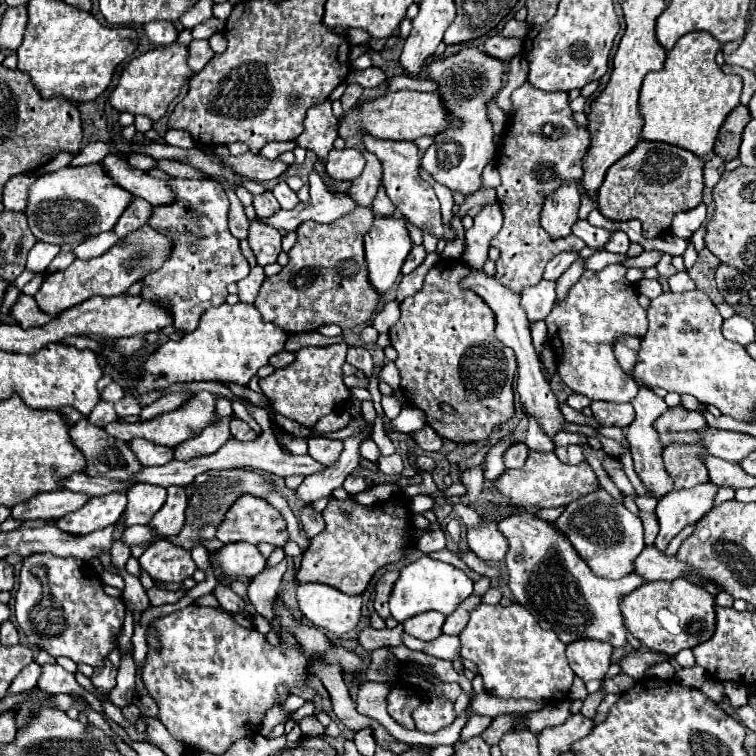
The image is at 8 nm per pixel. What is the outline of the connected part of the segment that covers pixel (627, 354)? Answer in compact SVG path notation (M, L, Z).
M624 337L624 339L620 339L620 341L616 343L616 347L614 347L616 359L618 359L618 363L622 365L624 373L628 373L628 376L632 378L639 387L646 387L643 381L634 379L632 374L638 349L640 349L640 339L638 339L638 337Z

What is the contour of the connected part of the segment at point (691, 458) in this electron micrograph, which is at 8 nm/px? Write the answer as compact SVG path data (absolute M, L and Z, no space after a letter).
M670 445L664 449L664 465L668 475L674 479L676 489L692 489L708 481L704 463L696 457L702 449L696 445Z

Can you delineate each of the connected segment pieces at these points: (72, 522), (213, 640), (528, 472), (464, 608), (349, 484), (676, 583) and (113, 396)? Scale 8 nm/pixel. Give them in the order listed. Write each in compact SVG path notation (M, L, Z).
M108 493L104 497L92 497L78 511L72 511L72 513L60 517L56 521L56 527L60 527L60 531L68 531L70 535L88 535L92 531L98 531L98 529L104 529L108 525L114 525L120 519L120 515L124 513L124 507L126 507L126 493Z
M190 605L156 619L156 629L160 639L154 639L154 647L148 647L148 657L142 667L142 681L158 703L160 721L178 741L196 745L214 755L222 755L234 741L250 737L258 731L264 713L278 699L276 687L280 683L284 683L286 689L302 689L306 687L308 677L314 677L306 669L308 657L292 637L290 643L284 641L278 647L272 647L262 633L240 627L222 609Z
M554 451L550 453L530 453L528 461L520 469L508 469L498 481L496 487L502 495L506 495L514 505L526 507L526 505L536 505L536 507L562 507L578 497L598 489L598 477L592 471L592 467L584 461L580 465L564 465Z
M470 595L464 603L460 603L460 607L450 615L446 617L444 621L444 627L442 627L442 633L446 635L460 635L460 631L466 627L468 623L468 617L470 613L482 603L482 597L480 595Z
M348 475L348 479L344 481L344 489L350 493L350 495L356 495L356 493L360 493L360 491L366 491L366 489L370 489L372 485L366 481L366 479L362 479L362 477L352 477L352 475Z
M674 579L672 583L644 583L622 599L622 615L626 629L650 651L674 657L682 649L692 649L714 635L716 613L714 597L688 579Z
M110 383L108 387L104 387L104 391L102 391L102 399L104 401L112 401L112 403L116 403L116 401L120 401L124 397L124 391L122 391L122 387L118 385L118 383Z

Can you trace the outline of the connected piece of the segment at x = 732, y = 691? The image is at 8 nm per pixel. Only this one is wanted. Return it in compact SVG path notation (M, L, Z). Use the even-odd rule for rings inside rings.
M723 682L726 696L734 708L744 707L748 703L748 691L741 683Z

